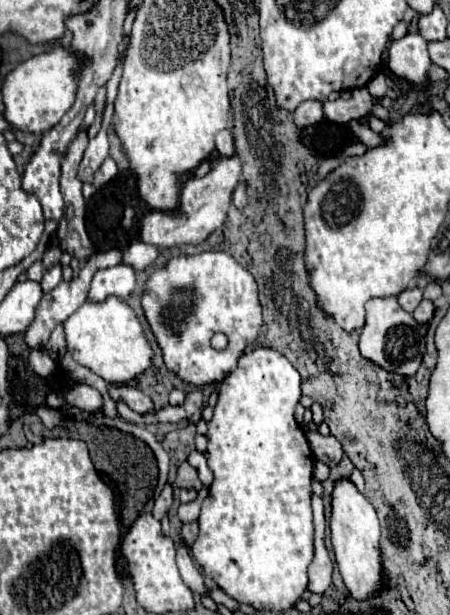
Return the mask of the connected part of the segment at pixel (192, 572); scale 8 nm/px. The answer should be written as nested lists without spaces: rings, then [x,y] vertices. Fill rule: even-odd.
[[[181,544],[177,548],[177,566],[179,566],[179,574],[183,578],[183,582],[195,592],[195,594],[201,594],[201,596],[209,596],[209,586],[205,584],[203,580],[203,574],[195,568],[187,548]]]

